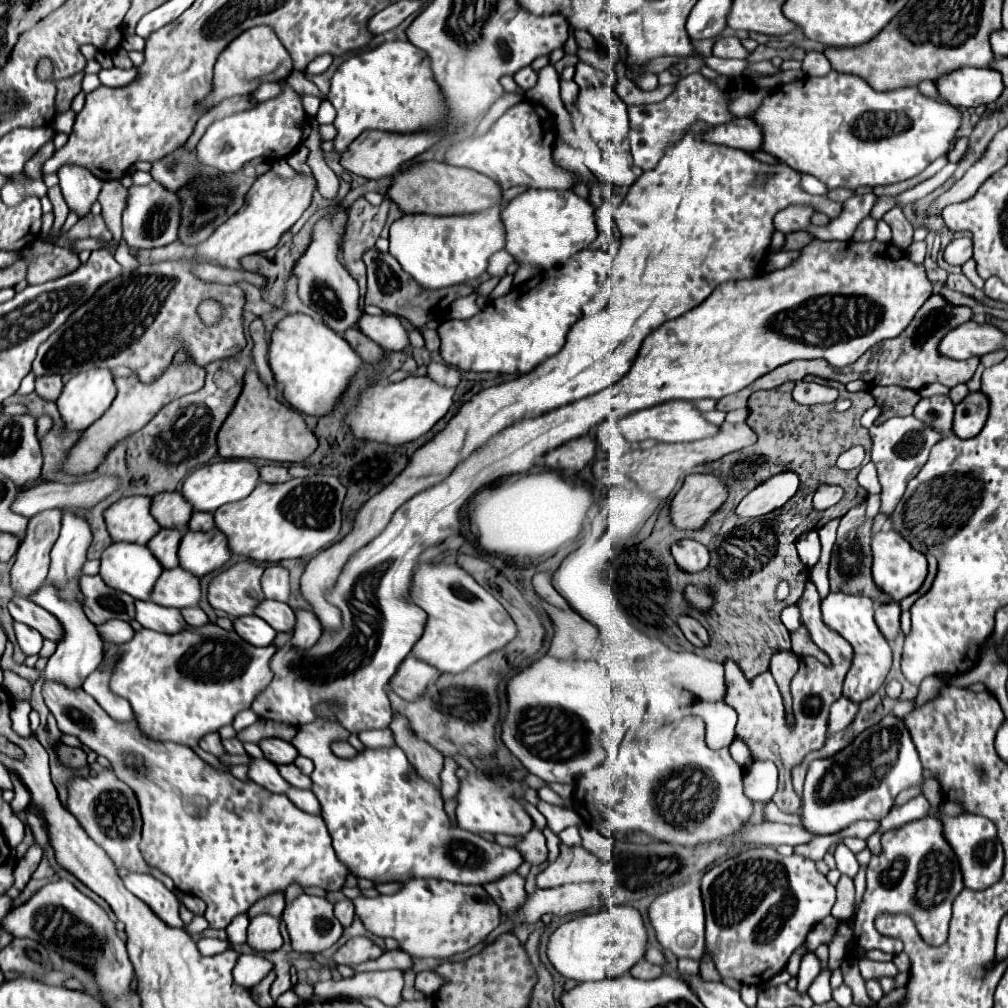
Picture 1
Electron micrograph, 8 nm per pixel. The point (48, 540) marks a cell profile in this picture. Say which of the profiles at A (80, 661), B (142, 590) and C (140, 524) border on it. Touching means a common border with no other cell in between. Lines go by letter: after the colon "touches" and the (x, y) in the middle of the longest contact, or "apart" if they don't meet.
A: touches (37, 589)
B: apart
C: apart

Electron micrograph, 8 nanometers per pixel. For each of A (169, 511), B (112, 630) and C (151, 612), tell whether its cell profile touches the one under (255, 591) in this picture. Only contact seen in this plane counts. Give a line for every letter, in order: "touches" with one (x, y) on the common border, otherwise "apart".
A: apart
B: apart
C: apart

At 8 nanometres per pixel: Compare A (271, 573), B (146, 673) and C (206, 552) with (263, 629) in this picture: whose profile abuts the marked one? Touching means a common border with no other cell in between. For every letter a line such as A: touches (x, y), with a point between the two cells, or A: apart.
A: apart
B: touches (249, 642)
C: apart

